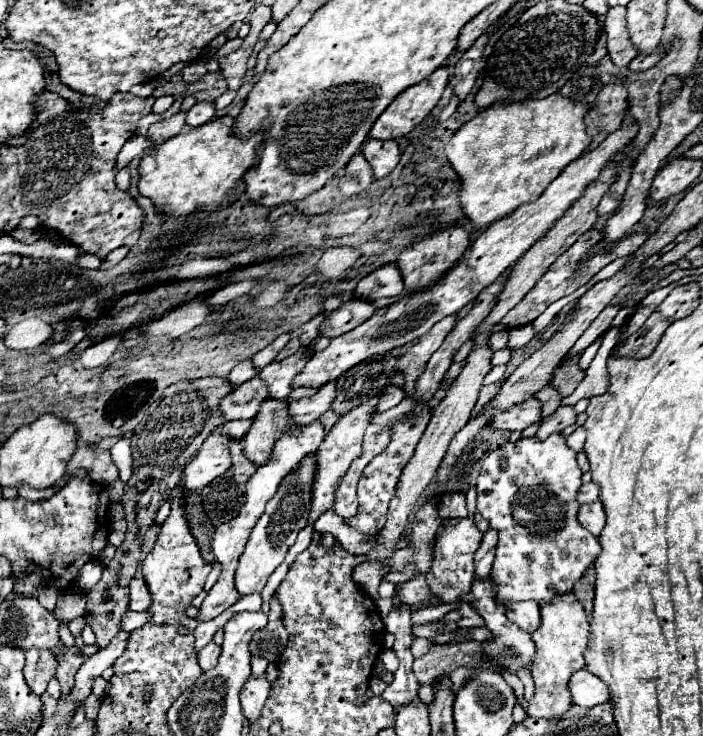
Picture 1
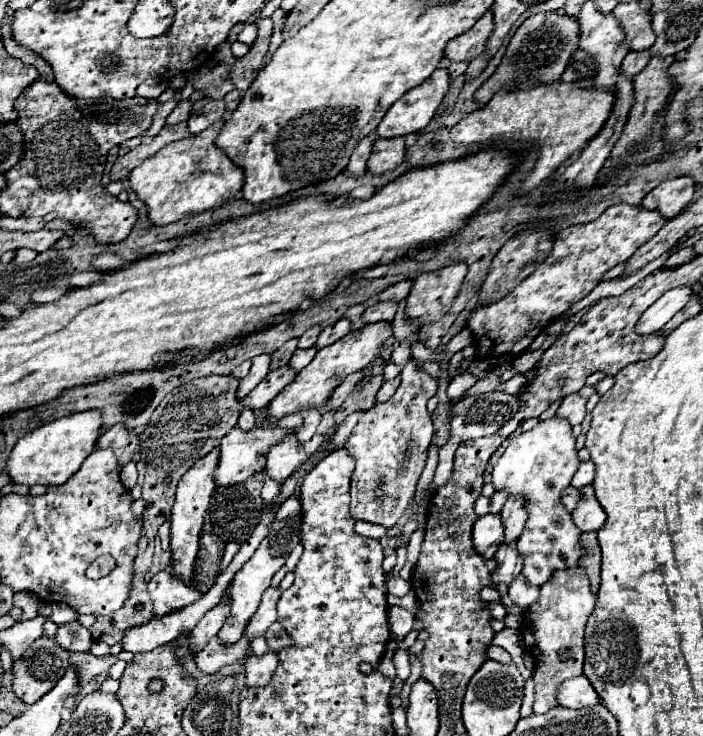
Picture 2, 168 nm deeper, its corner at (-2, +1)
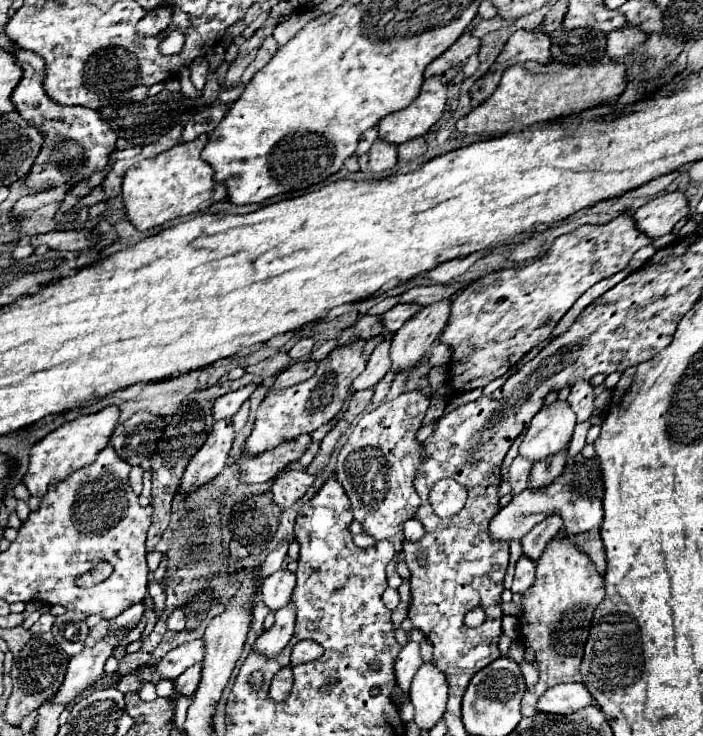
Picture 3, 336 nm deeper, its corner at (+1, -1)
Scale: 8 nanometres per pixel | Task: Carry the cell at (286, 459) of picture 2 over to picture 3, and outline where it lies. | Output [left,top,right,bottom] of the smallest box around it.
[271,470,315,510]

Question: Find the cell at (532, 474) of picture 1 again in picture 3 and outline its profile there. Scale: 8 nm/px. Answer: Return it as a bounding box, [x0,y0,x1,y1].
[519,400,575,462]

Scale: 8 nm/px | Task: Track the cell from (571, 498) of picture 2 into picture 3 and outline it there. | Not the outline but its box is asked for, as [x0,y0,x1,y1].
[523,516,563,562]

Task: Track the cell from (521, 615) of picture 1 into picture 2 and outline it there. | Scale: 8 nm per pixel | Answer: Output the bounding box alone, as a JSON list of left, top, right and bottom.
[508,576,538,612]

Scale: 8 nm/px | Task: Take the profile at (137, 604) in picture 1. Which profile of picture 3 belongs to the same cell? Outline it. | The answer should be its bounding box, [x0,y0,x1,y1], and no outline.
[167,608,185,632]

